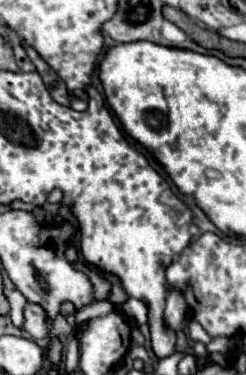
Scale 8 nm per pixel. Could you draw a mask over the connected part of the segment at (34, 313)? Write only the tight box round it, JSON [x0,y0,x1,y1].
[23,303,49,341]

